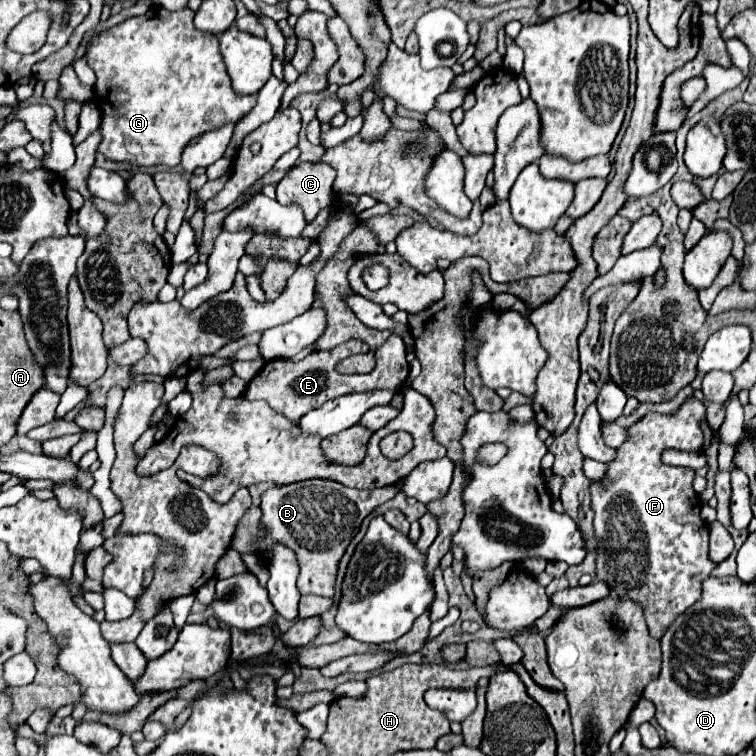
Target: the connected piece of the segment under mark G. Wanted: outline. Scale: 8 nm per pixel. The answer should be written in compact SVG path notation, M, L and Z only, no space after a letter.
M152 4L146 14L128 18L118 26L92 38L86 52L86 60L98 76L94 86L94 104L102 112L102 142L98 146L98 152L102 152L108 160L130 162L134 166L146 168L174 168L180 164L182 150L192 138L222 124L238 122L254 108L254 94L242 96L234 92L218 48L218 38L214 34L204 34L196 30L192 20L194 12L190 8L170 12L162 6Z

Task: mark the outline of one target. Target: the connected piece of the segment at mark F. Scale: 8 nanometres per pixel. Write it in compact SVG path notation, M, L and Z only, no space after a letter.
M690 398L676 414L648 414L628 430L628 440L618 448L616 460L608 464L604 482L592 482L594 530L598 540L596 574L606 580L612 596L626 596L638 602L644 610L650 634L662 638L668 626L700 598L700 584L716 566L708 558L708 526L700 518L700 500L692 490L694 470L668 466L660 460L664 450L700 450L702 430L700 420L706 418L706 408L698 398Z

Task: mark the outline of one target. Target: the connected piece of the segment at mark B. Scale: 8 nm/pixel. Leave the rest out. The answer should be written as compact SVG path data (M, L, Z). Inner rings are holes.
M318 478L296 482L290 486L272 486L262 494L260 502L260 530L264 532L264 536L256 544L258 558L266 564L272 558L272 544L284 544L286 548L292 548L300 566L300 592L332 598L338 562L350 540L358 534L362 520L374 508L394 498L398 492L400 488L394 484L376 490L352 490L338 482Z

